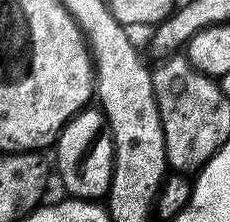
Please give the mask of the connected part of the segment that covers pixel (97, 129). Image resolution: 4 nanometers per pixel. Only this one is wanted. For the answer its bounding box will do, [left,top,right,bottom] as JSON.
[54,108,115,200]

